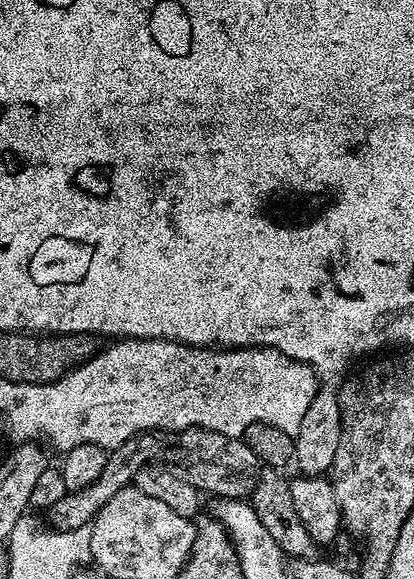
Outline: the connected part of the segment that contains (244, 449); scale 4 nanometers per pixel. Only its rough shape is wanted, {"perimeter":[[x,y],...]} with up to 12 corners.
{"perimeter":[[154,430],[107,455],[92,486],[49,508],[49,527],[93,524],[151,462],[174,462],[199,493],[247,499],[262,469],[245,439]]}

